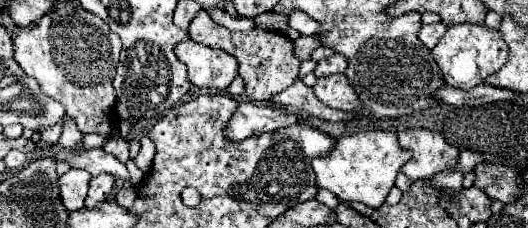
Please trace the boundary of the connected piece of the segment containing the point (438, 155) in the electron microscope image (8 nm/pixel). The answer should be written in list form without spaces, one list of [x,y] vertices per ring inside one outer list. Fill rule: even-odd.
[[[427,128],[401,130],[399,144],[413,152],[411,160],[401,170],[411,180],[429,178],[451,166],[459,156],[459,150],[455,146],[447,144],[439,132],[431,132]]]

